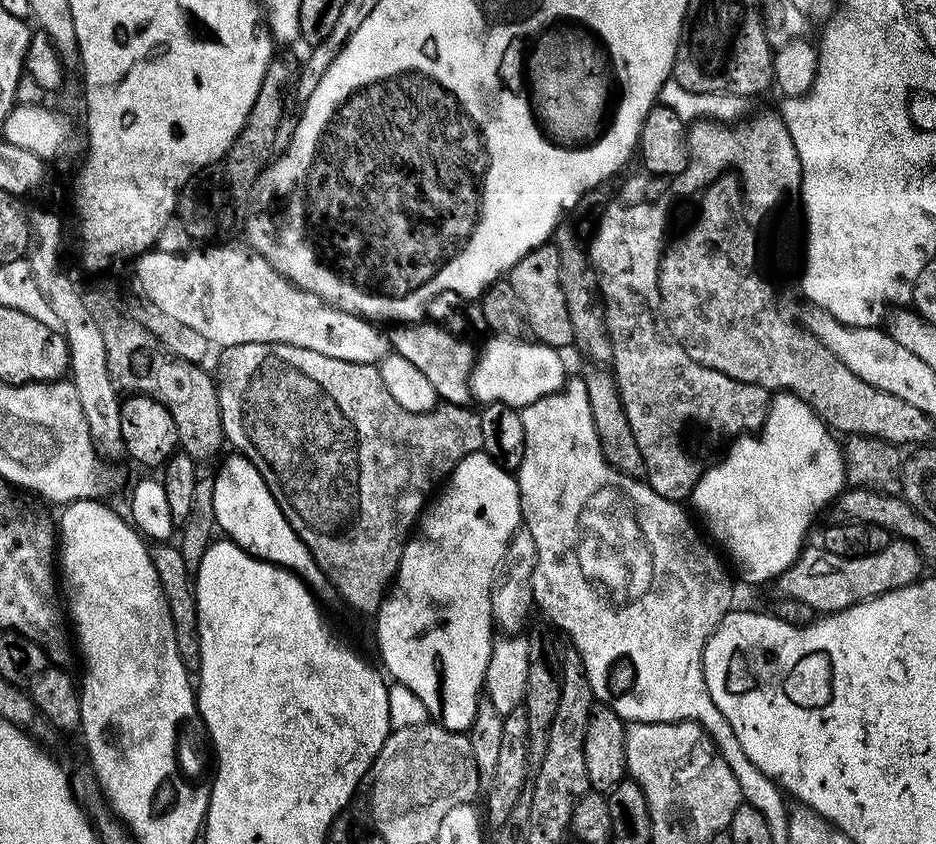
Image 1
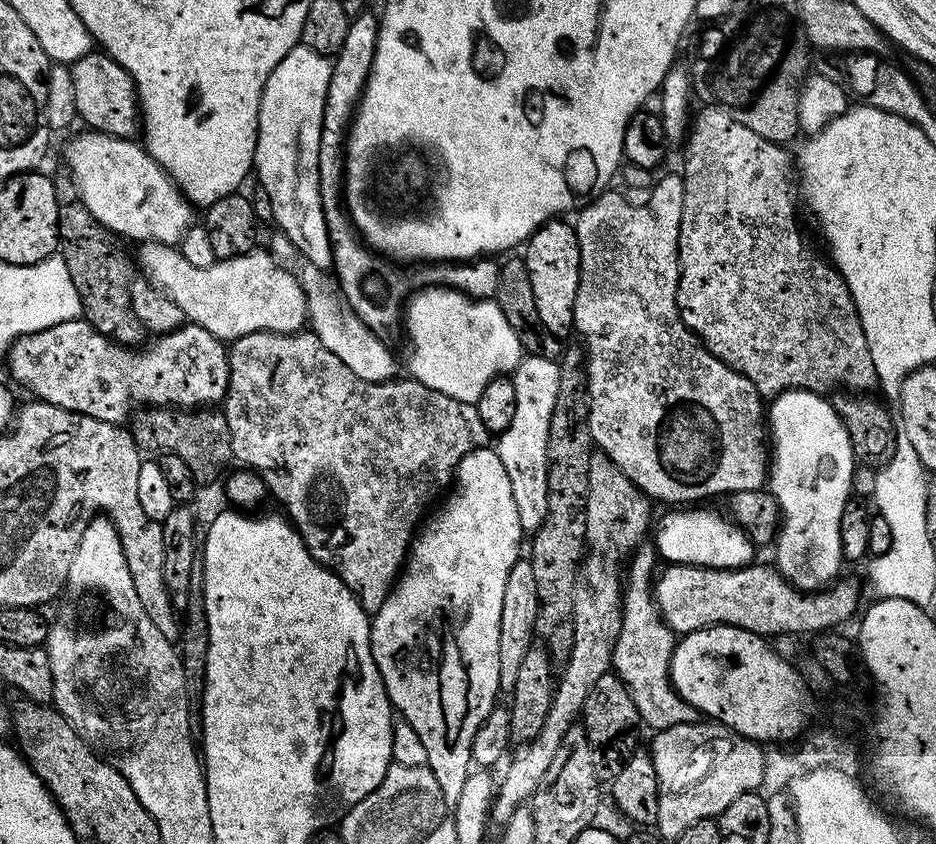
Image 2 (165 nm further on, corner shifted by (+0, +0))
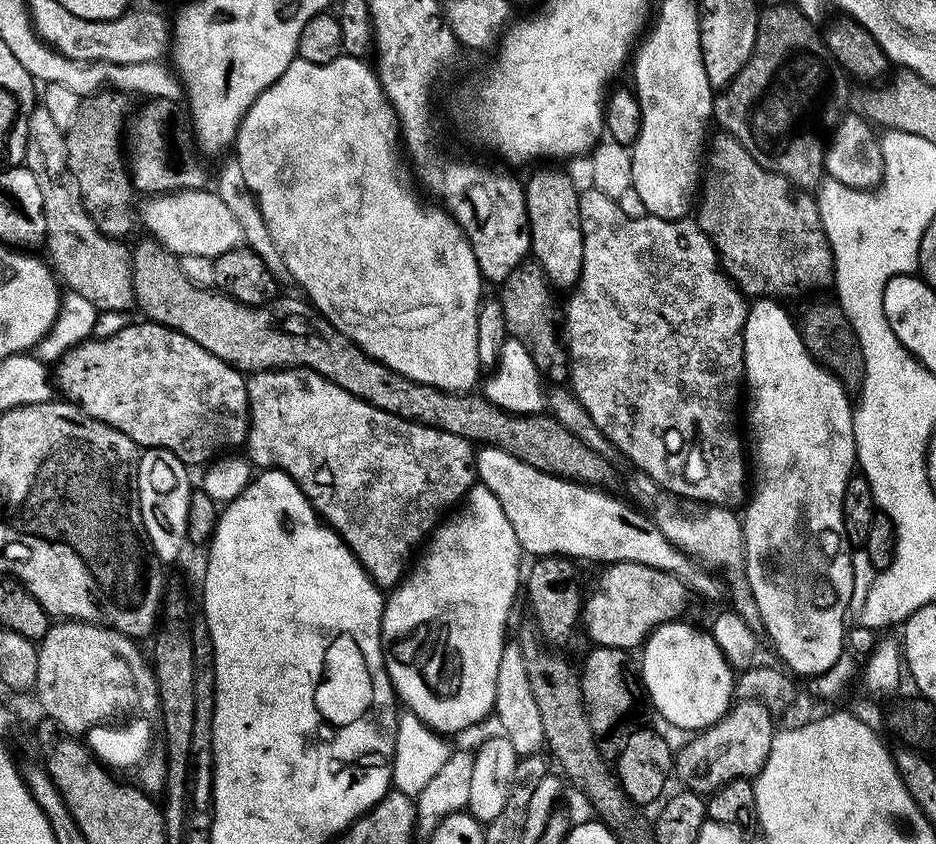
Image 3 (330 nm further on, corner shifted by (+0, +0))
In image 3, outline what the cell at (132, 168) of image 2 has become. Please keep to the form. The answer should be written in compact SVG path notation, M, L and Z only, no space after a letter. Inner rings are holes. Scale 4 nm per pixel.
M183 188L180 192L156 194L145 200L148 201L138 208L139 223L148 227L149 237L164 244L176 256L202 254L215 258L241 247L244 236L238 221L215 191Z

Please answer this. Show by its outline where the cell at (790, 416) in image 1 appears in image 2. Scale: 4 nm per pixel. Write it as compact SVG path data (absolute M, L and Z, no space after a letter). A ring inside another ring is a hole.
M668 510L660 521L657 519L654 524L654 536L656 532L656 541L654 547L661 561L668 564L693 564L699 568L742 568L753 563L754 545L752 539L739 527L732 524L727 518L720 518L708 510Z

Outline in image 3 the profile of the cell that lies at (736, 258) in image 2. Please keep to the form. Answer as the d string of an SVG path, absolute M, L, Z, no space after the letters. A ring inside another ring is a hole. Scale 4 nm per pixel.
M727 134L719 135L716 137L713 135L706 148L706 167L702 172L702 195L698 200L698 208L700 204L698 223L700 229L705 232L710 238L710 242L716 248L716 252L720 256L721 265L732 279L733 284L748 298L784 298L780 296L790 295L795 284L800 288L805 288L808 294L815 293L812 292L815 288L824 288L827 284L829 287L834 280L832 247L828 244L828 236L824 233L824 227L820 221L820 208L816 205L816 196L804 190L797 190L786 178L782 178L778 174L758 166L758 162L754 162L754 158L750 158L746 146L742 146L742 142L738 142L738 138Z

